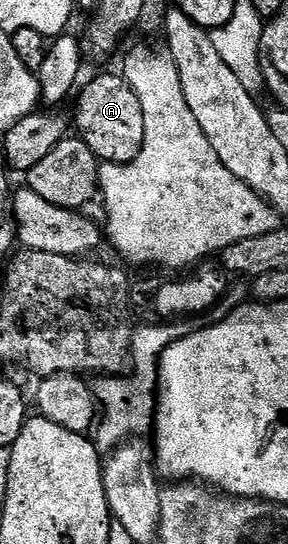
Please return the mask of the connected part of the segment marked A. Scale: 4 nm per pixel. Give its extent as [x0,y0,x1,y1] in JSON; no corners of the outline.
[75,74,143,163]

